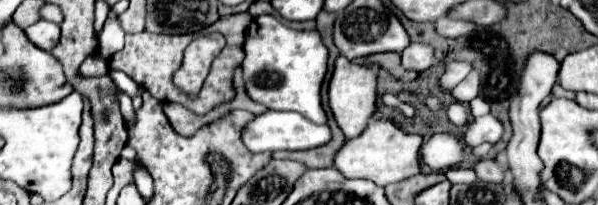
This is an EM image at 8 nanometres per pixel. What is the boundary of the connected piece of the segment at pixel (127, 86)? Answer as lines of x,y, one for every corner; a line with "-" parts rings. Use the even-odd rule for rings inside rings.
108,68
108,73
115,85
119,89
122,89
124,93
128,93
130,97
134,97
134,95
142,95
142,87
138,87
138,85
136,85
136,83
134,83
134,81
132,81
132,79
125,73
110,68

